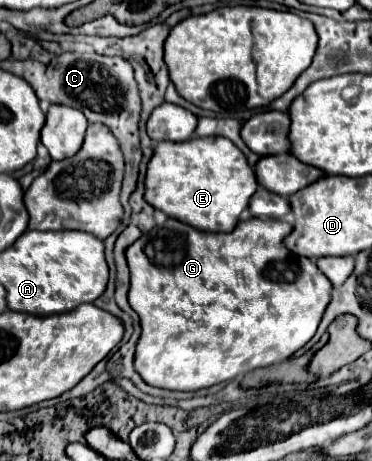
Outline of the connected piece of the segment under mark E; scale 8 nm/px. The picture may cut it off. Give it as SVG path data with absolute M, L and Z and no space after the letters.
M195 137L183 143L157 143L145 173L145 201L167 217L179 219L199 231L233 231L257 179L245 155L225 137Z

